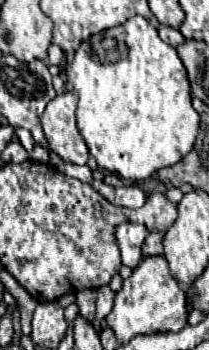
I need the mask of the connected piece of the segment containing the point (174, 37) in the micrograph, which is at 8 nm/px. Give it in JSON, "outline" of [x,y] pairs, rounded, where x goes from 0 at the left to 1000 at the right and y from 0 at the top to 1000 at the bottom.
{"outline":[[[766,74],[756,80],[756,97],[766,97],[766,109],[794,120],[794,126],[813,126],[813,131],[852,131],[852,126],[871,126],[880,120],[880,103],[842,86],[842,80],[823,80],[823,74]]]}

